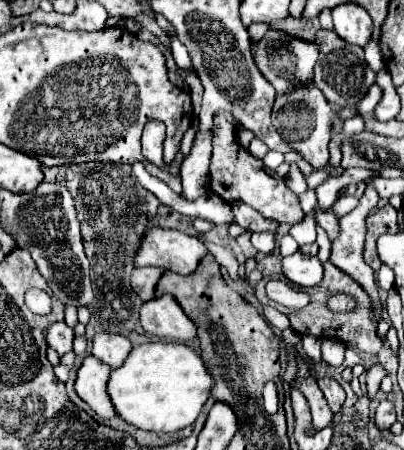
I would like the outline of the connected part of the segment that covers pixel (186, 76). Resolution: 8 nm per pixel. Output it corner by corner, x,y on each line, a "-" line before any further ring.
159,44
161,52
165,54
167,58
167,68
169,68
169,80
175,84
175,86
183,86
183,84
189,84
191,88
191,94
193,94
193,110
195,114
199,114
199,108
201,108
201,94
203,94
203,86
199,84
199,78
195,76
193,70
183,70
175,64
173,56
171,56
171,50
165,46
165,44

